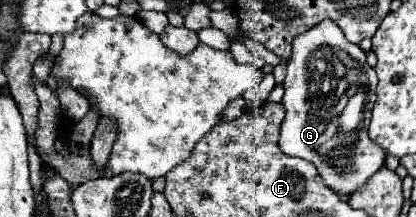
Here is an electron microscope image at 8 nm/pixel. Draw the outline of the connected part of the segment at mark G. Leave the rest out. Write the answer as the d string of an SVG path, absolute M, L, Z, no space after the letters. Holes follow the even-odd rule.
M324 20L318 26L306 30L304 34L294 38L292 58L286 66L286 82L284 82L284 108L286 120L282 122L280 132L280 148L288 156L304 158L318 168L318 174L334 192L352 194L358 186L366 184L372 174L384 168L386 150L378 148L368 138L368 122L370 110L364 110L364 118L358 128L350 132L338 132L340 118L340 100L350 88L368 90L370 86L370 110L374 106L376 92L376 72L366 64L366 54L360 46L350 44L344 32L332 22ZM362 82L362 84L360 84Z

